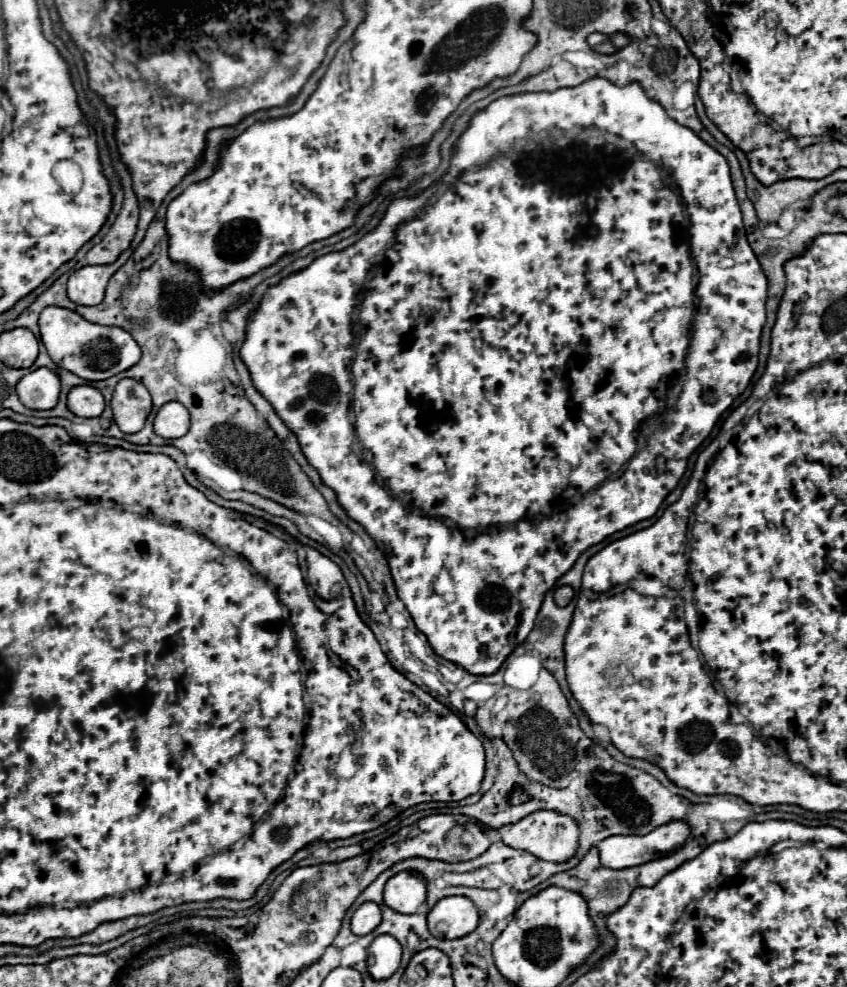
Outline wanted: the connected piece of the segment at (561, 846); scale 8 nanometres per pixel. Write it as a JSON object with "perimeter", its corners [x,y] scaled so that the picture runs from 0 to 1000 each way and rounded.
{"perimeter":[[[636,821],[636,827],[620,827],[617,831],[608,833],[608,835],[599,835],[594,837],[594,853],[603,859],[613,859],[613,861],[622,861],[627,865],[632,865],[639,871],[646,873],[666,874],[674,871],[684,859],[684,835],[679,829],[674,827],[655,827],[662,823],[655,821]]]}

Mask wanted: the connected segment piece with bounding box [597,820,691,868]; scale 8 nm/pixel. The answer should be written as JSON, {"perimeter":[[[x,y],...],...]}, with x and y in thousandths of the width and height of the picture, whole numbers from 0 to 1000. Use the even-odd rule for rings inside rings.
{"perimeter":[[[792,831],[792,833],[773,839],[771,843],[762,845],[762,847],[719,847],[705,859],[707,859],[707,867],[710,867],[712,877],[717,877],[717,879],[745,879],[745,877],[754,877],[754,875],[769,873],[773,869],[783,869],[787,865],[799,863],[802,859],[806,859],[813,845],[816,845],[813,835],[809,831]]]}

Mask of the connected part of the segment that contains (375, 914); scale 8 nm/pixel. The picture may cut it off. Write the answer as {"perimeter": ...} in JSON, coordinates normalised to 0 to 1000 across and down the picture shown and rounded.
{"perimeter":[[[443,914],[426,916],[414,930],[414,942],[424,948],[438,946],[447,936],[450,936],[450,920]]]}

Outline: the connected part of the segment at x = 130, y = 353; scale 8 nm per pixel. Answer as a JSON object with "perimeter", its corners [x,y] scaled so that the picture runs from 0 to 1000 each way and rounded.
{"perimeter":[[[67,310],[53,312],[46,320],[46,332],[48,332],[48,344],[63,367],[70,373],[77,373],[105,387],[126,385],[140,377],[152,375],[166,365],[164,349],[145,332],[117,330],[103,326],[91,316],[79,312],[67,312]]]}

